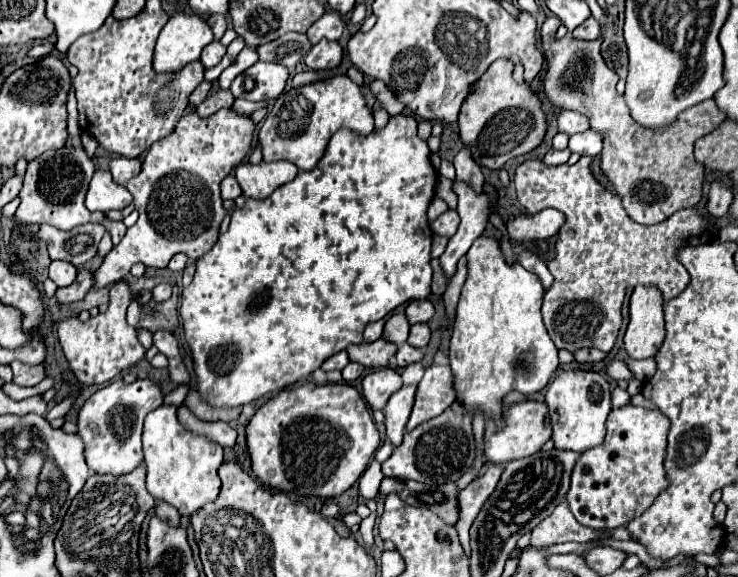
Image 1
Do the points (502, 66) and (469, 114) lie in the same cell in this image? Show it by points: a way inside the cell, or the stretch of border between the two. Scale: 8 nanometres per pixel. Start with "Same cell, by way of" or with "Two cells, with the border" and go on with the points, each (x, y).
Same cell, by way of (491, 91)

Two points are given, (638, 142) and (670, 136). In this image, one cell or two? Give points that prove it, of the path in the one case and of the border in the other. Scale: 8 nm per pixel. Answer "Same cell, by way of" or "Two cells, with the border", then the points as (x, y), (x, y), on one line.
Same cell, by way of (654, 139)

